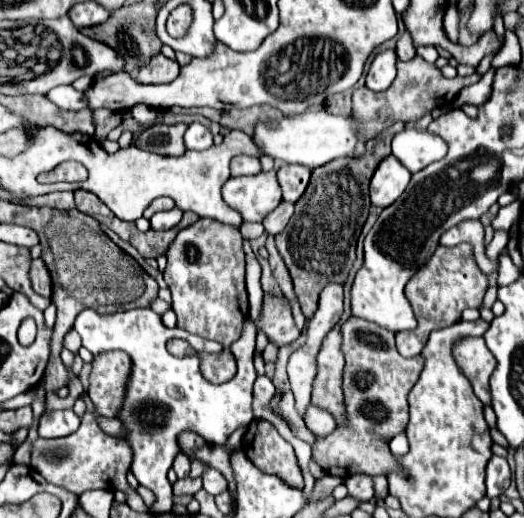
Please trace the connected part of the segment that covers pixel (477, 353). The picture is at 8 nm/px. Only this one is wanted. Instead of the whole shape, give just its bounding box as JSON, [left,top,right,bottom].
[454,337,496,405]

